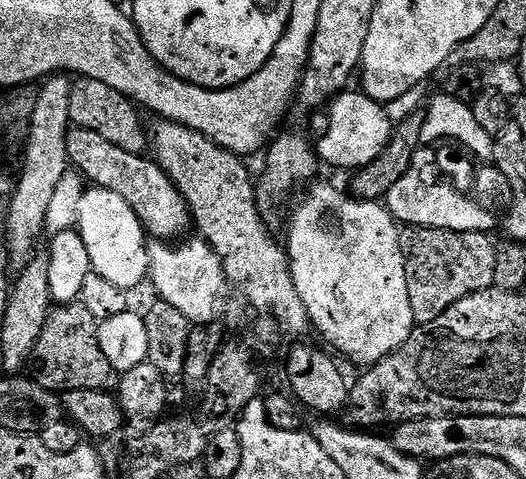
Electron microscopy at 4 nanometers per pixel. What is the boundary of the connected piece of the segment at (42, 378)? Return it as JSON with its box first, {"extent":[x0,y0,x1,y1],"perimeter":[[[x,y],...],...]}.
{"extent":[31,303,119,395],"perimeter":[[[80,303],[54,308],[47,323],[43,323],[39,343],[33,348],[31,380],[58,395],[84,389],[104,393],[116,390],[119,374],[115,367],[111,367],[107,355],[103,355],[103,347],[99,347],[98,324],[91,311]]]}

